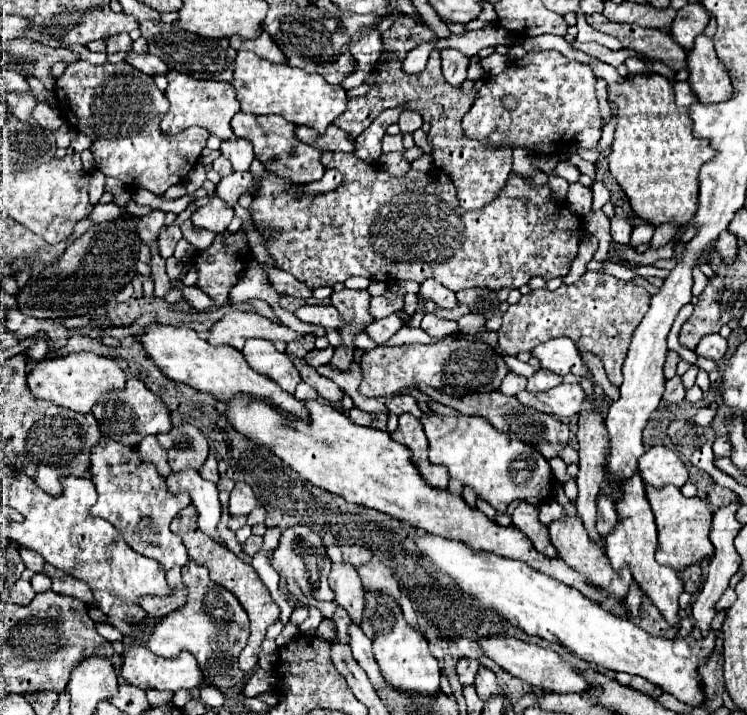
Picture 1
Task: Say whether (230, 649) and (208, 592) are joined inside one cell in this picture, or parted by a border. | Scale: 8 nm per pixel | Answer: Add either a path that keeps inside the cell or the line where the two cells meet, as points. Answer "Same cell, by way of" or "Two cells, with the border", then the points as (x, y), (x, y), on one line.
Same cell, by way of (218, 619)

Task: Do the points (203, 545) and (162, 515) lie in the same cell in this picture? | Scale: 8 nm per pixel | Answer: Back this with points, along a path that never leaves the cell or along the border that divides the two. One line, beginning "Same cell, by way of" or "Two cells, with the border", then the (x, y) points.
Two cells, with the border (189, 559), (182, 537), (171, 531), (171, 523), (180, 513), (180, 510), (183, 510), (191, 503)

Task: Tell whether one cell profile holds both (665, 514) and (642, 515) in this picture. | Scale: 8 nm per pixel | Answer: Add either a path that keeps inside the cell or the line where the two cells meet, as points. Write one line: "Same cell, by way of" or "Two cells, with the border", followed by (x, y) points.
Two cells, with the border (645, 485), (645, 493), (654, 513), (657, 526), (655, 559), (660, 564), (671, 566), (677, 571)

